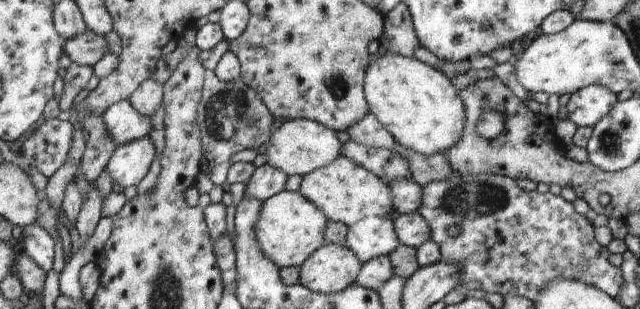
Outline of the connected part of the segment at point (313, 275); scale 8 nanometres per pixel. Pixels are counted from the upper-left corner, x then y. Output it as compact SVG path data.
M325 243L321 248L318 248L307 260L300 266L300 284L308 287L309 290L316 293L340 293L342 290L355 284L357 274L360 274L359 268L362 268L357 260L357 254L345 245L334 245Z

